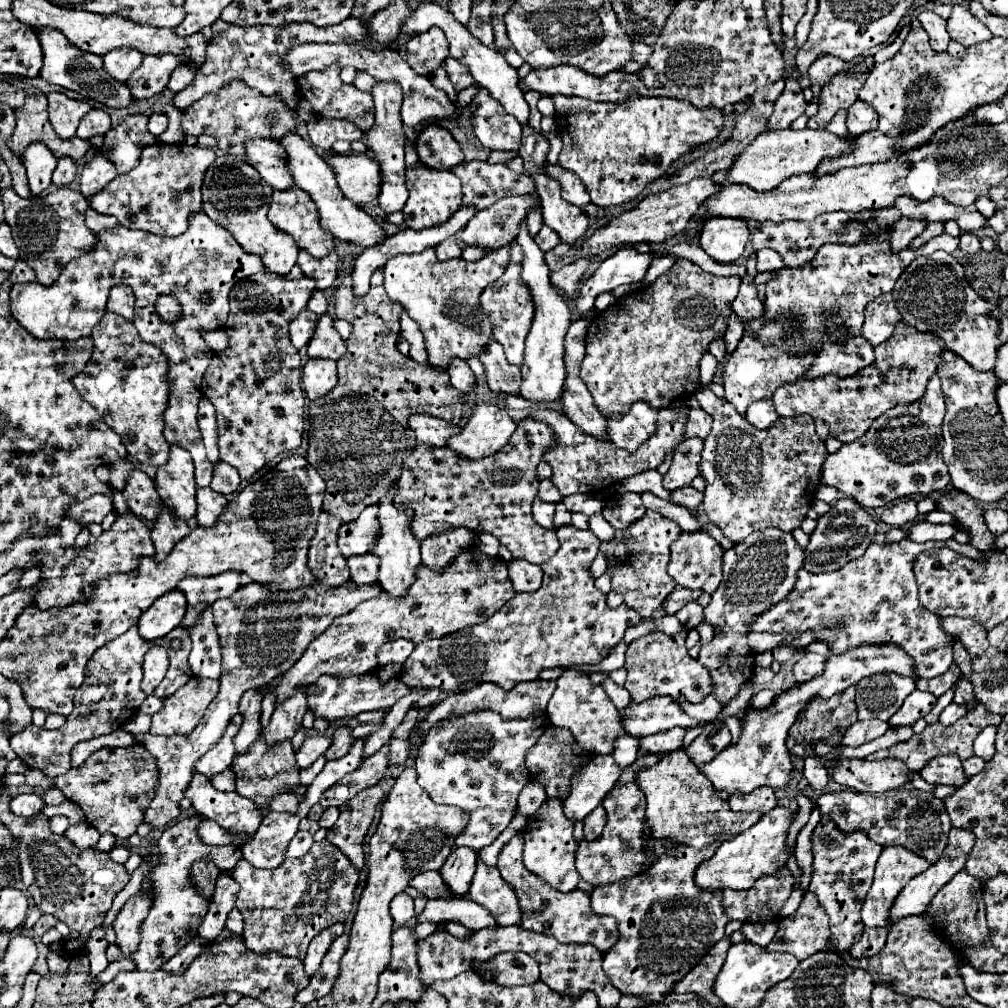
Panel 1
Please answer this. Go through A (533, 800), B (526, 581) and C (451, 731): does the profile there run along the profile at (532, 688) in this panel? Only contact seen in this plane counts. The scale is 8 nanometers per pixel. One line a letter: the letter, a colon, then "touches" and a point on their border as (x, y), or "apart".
A: apart
B: apart
C: touches (480, 709)

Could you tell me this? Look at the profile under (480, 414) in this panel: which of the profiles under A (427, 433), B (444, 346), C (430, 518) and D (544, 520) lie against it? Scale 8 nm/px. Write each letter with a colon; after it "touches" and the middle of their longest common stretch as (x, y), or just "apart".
A: touches (453, 435)
B: apart
C: touches (485, 456)
D: apart

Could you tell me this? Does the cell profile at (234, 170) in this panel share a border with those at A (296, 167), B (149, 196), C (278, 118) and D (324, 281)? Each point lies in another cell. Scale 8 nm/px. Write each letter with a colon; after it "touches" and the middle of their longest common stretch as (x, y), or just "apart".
A: apart
B: touches (202, 183)
C: touches (235, 155)
D: touches (297, 256)

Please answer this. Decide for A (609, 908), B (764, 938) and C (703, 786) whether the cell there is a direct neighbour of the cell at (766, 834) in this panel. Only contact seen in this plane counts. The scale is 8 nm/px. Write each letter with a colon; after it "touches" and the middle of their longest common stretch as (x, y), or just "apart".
A: touches (699, 866)
B: apart
C: touches (747, 828)

